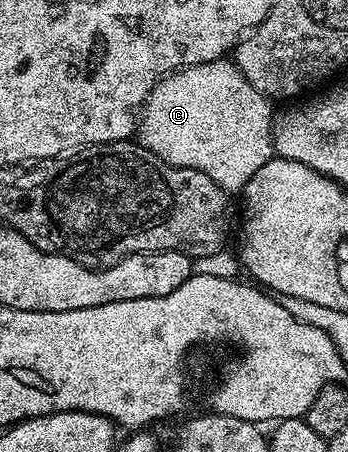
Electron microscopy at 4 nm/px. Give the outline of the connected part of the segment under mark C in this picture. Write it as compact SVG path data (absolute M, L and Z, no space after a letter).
M222 58L196 64L190 68L179 68L176 72L170 72L169 75L162 76L157 81L157 85L150 90L149 97L146 98L139 112L139 142L148 152L163 158L163 162L167 162L176 168L199 170L203 174L207 174L207 178L214 180L223 191L230 194L240 193L247 186L251 174L255 174L255 170L259 170L259 166L263 166L269 160L272 160L275 155L273 151L273 118L275 108L272 108L269 104L272 104L270 97L264 96L259 90L255 90L255 86L251 86L251 82L247 82L247 78L243 78L243 74L237 69L236 63L232 59Z

